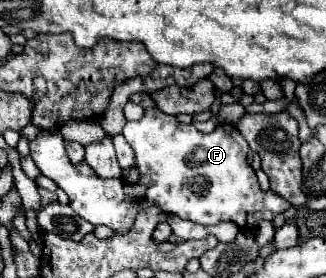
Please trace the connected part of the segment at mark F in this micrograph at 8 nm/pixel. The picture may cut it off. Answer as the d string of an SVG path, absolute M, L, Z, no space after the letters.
M150 108L142 120L126 122L122 134L136 154L140 178L135 183L100 178L86 162L72 164L60 132L40 132L30 142L32 160L40 172L54 180L70 196L70 208L94 226L104 224L114 232L126 232L140 210L156 205L196 224L236 222L240 230L254 232L260 220L272 220L290 208L290 202L272 190L260 190L254 168L246 158L248 144L232 124L220 124L214 132L202 134L192 124L182 124L176 116Z

